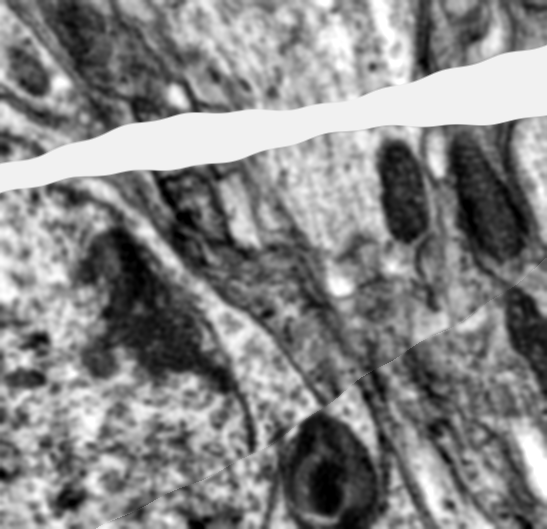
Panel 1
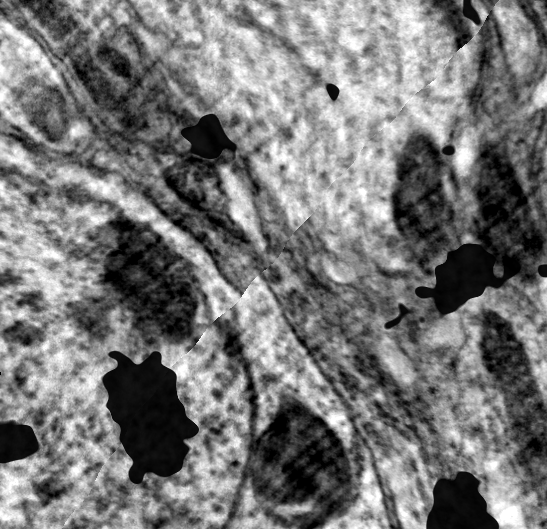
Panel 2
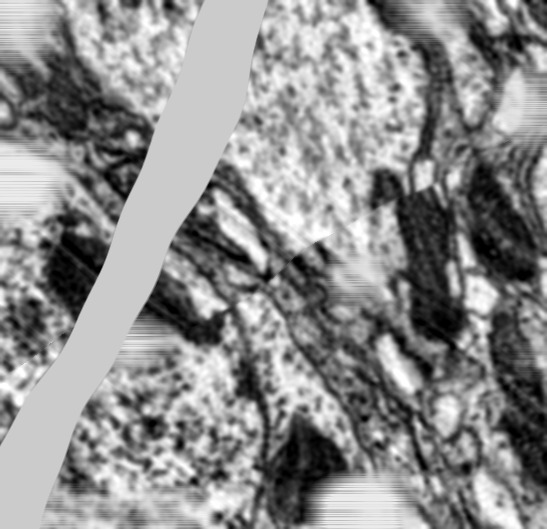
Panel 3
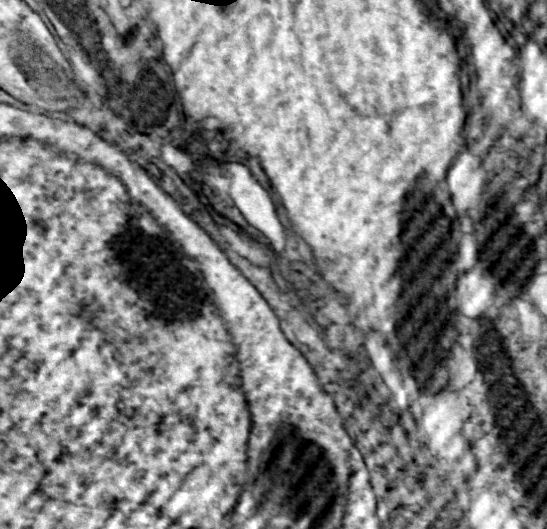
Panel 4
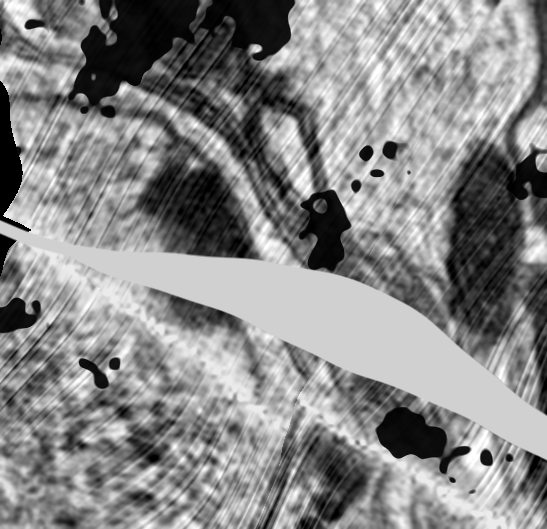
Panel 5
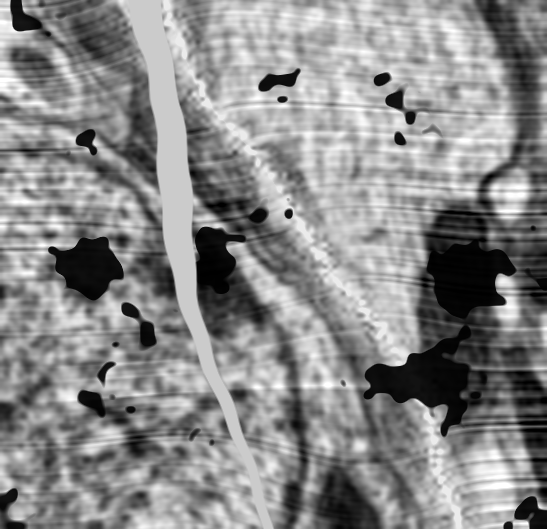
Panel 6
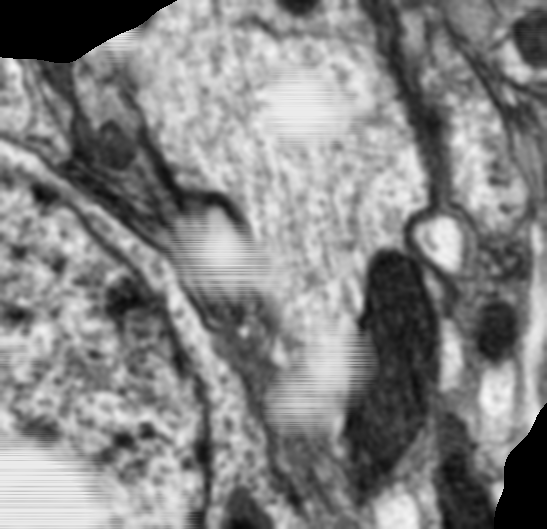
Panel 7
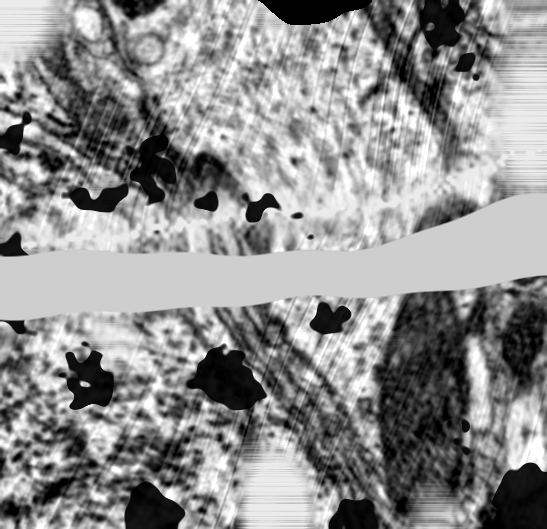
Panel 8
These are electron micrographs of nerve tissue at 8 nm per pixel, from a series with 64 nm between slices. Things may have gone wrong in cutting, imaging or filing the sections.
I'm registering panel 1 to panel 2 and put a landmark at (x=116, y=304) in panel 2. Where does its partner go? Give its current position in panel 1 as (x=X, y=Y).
(x=120, y=342)

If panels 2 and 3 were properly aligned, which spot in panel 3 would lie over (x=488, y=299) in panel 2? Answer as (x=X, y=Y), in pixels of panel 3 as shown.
(x=491, y=298)

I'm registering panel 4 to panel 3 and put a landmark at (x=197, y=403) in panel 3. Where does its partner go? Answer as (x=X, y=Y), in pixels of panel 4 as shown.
(x=175, y=392)

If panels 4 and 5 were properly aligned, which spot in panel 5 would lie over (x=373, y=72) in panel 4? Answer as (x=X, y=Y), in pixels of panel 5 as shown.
(x=438, y=38)

